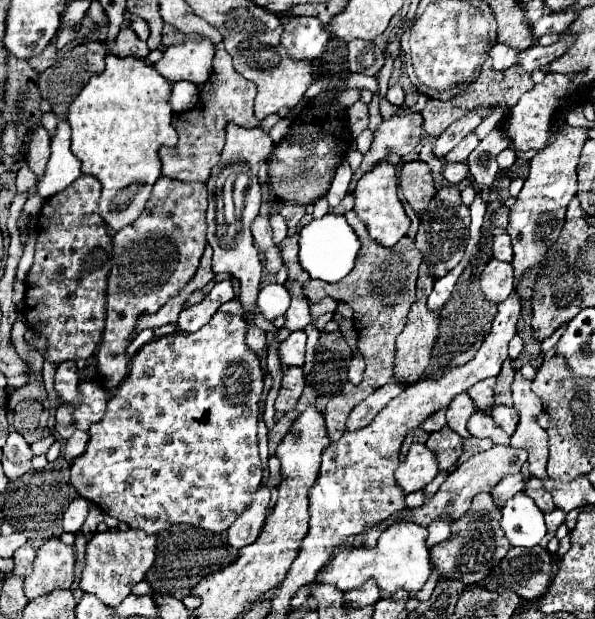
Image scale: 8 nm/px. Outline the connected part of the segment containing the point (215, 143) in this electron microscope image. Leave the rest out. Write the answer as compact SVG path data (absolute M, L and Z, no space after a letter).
M222 42L216 44L216 56L214 56L214 70L212 76L206 84L200 87L200 102L191 110L184 114L174 116L174 128L178 130L178 146L174 148L162 148L160 158L162 158L162 174L172 178L172 180L182 180L182 182L206 182L210 178L212 168L220 162L220 154L224 148L224 134L226 126L230 122L242 126L242 128L256 128L262 126L264 132L270 132L270 128L280 120L280 116L266 116L262 122L256 120L254 116L254 99L257 87L254 82L242 78L234 66L230 54L224 50Z

